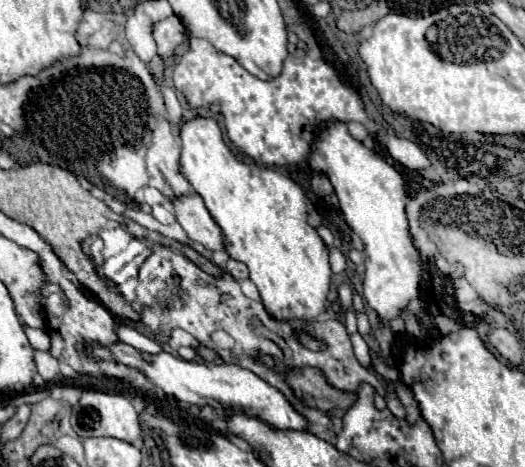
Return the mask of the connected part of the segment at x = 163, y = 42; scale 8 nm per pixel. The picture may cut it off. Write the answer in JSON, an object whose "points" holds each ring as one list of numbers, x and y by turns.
{"points":[[176,16,156,22,152,28,152,36,158,44,158,54,164,60,164,64,170,64,174,60,176,50,188,40,186,28,182,26,182,22]]}

